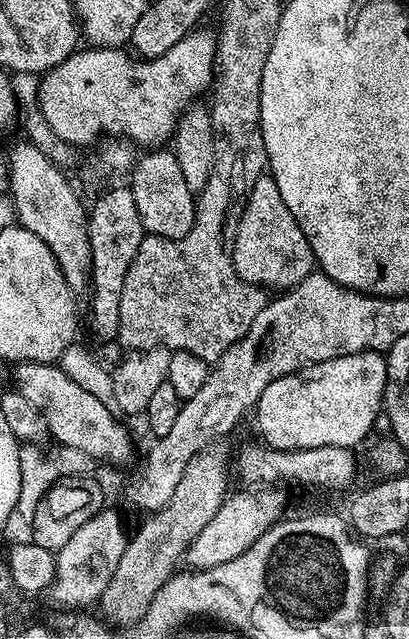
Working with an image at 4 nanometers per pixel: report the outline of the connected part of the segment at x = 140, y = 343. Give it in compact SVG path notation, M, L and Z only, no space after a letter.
M216 49L216 63L212 75L212 138L214 139L214 159L210 167L210 179L206 187L196 197L196 218L194 227L182 239L166 239L146 235L126 271L122 283L122 295L118 303L118 329L115 340L121 341L128 351L159 349L183 351L198 355L198 359L215 363L231 345L238 343L270 300L269 290L241 281L232 265L232 258L222 239L224 224L228 221L228 211L236 200L247 194L254 182L265 176L268 156L262 143L260 130L260 84L262 71L270 51L222 51Z

